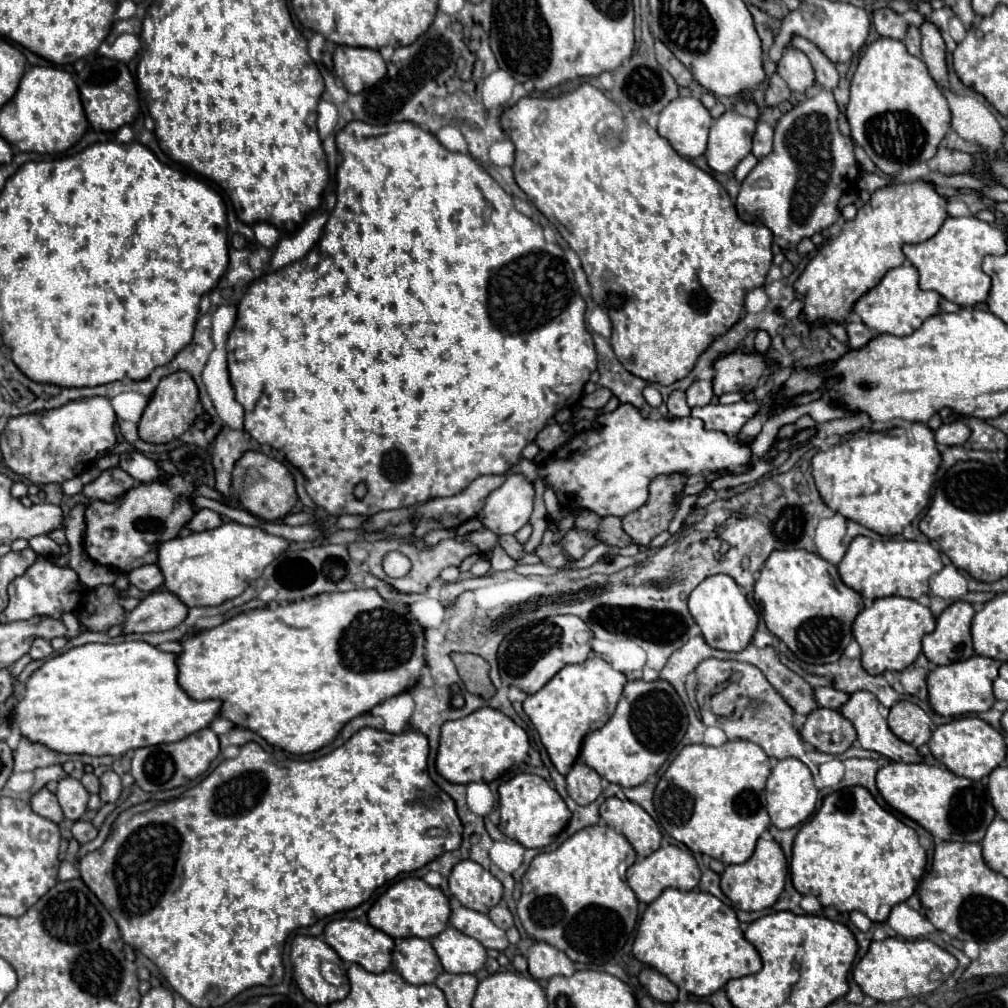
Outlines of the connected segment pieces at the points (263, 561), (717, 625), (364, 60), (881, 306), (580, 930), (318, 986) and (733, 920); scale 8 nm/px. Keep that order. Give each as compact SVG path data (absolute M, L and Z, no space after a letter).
M225 522L215 530L191 532L183 538L159 546L159 566L165 574L165 588L191 606L217 606L239 596L263 570L287 550L289 542L281 536L267 534L259 526Z
M715 574L705 578L691 594L689 594L689 612L693 620L699 624L705 642L711 648L727 650L727 652L741 652L749 646L755 628L757 628L757 614L749 606L747 598L741 594L739 586L733 582L731 576Z
M337 46L333 62L335 62L335 76L341 78L343 86L351 94L359 94L371 88L387 72L381 54L371 48Z
M905 264L905 266L899 266L899 268L889 270L885 274L885 278L855 304L855 312L877 334L909 336L929 316L935 316L935 314L941 312L939 300L941 300L941 296L937 292L933 292L933 290L923 292L917 286L917 270L911 264Z
M600 823L575 832L553 852L537 854L521 878L523 888L517 902L517 916L527 936L559 948L573 962L597 966L609 962L625 946L637 924L637 898L625 882L627 869L635 860L635 850L627 838L607 824Z
M295 936L291 942L291 962L295 970L295 980L307 1000L315 1004L331 1004L343 1000L349 994L349 980L341 986L329 984L321 976L321 962L329 960L341 964L337 952L315 936Z
M663 890L641 916L633 956L693 996L709 996L731 978L743 978L761 970L761 956L745 940L735 912L719 898L701 890Z

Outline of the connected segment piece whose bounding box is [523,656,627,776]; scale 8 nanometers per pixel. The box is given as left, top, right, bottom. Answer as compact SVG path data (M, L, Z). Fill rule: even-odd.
M593 656L583 664L563 666L539 692L527 696L523 710L535 724L539 738L559 774L565 776L571 770L575 758L579 756L583 738L609 720L617 706L617 698L621 698L625 682L627 678L621 672L613 670L603 658Z

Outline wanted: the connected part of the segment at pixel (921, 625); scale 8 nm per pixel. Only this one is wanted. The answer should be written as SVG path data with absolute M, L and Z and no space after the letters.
M887 596L887 598L877 598L873 606L865 608L859 612L859 616L853 622L853 636L861 646L861 664L869 674L883 674L887 670L891 672L901 672L907 666L911 666L917 656L921 654L921 640L925 634L935 630L935 618L927 606L921 606L917 600L911 598L901 598L901 596Z

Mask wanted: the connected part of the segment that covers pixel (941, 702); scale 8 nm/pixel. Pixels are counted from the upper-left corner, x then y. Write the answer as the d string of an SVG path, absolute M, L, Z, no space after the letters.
M971 656L969 660L933 668L927 676L931 708L941 716L965 716L989 710L995 702L993 680L997 678L997 670L999 662L985 656Z

